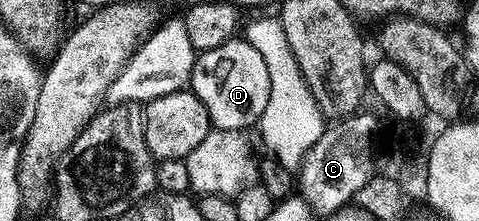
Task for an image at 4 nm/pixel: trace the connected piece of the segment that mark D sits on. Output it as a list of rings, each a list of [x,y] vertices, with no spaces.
[[[234,36],[217,48],[202,50],[194,57],[191,89],[207,108],[210,123],[216,129],[248,131],[249,126],[256,127],[260,123],[263,108],[267,108],[271,80],[267,76],[267,64],[263,64],[263,56],[259,56],[259,52],[255,52],[255,48],[244,37]]]

